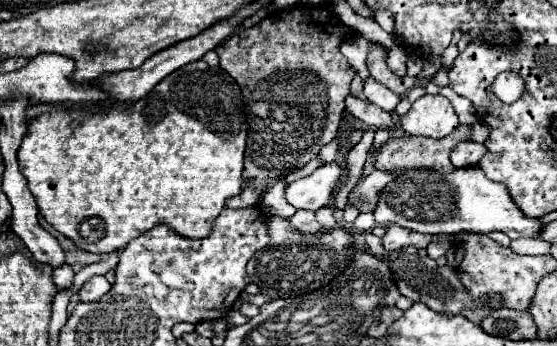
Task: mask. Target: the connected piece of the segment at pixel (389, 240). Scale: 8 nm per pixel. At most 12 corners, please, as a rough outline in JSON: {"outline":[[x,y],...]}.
{"outline":[[396,224],[382,238],[386,250],[427,248],[430,235],[408,232]]}

